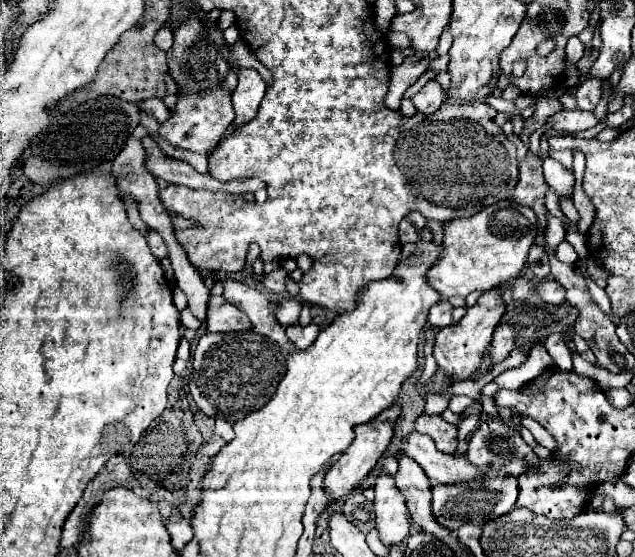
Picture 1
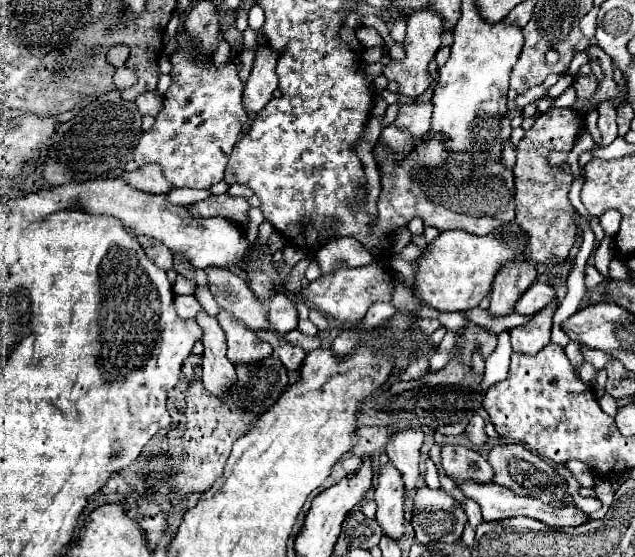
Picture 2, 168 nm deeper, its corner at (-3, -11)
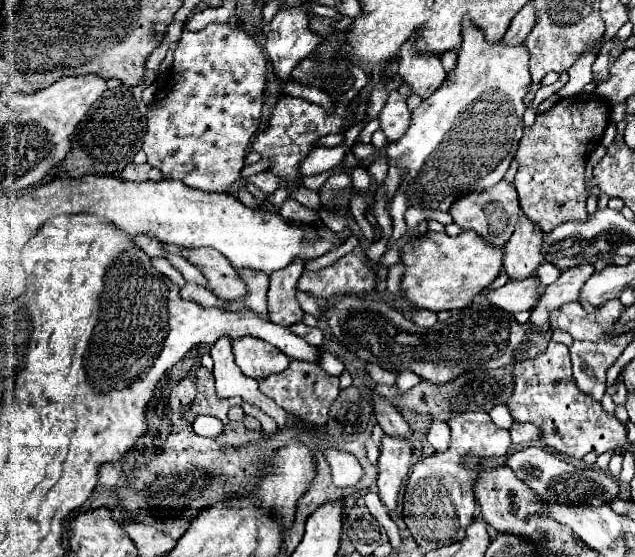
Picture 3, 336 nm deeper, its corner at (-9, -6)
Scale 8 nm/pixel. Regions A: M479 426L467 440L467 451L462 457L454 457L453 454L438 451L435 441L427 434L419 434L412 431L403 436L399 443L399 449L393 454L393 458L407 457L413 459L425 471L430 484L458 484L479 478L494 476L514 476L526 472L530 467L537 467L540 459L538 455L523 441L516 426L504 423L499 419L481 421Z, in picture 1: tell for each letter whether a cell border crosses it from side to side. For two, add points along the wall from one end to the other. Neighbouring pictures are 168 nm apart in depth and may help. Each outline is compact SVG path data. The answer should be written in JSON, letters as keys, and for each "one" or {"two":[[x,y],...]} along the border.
{"A":{"two":[[463,456],[478,470],[480,477]]}}

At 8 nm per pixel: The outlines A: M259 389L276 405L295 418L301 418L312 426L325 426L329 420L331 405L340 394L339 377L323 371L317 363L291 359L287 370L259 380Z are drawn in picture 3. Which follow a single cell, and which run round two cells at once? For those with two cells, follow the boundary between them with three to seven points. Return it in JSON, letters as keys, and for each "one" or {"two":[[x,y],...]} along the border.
{"A":"one"}

